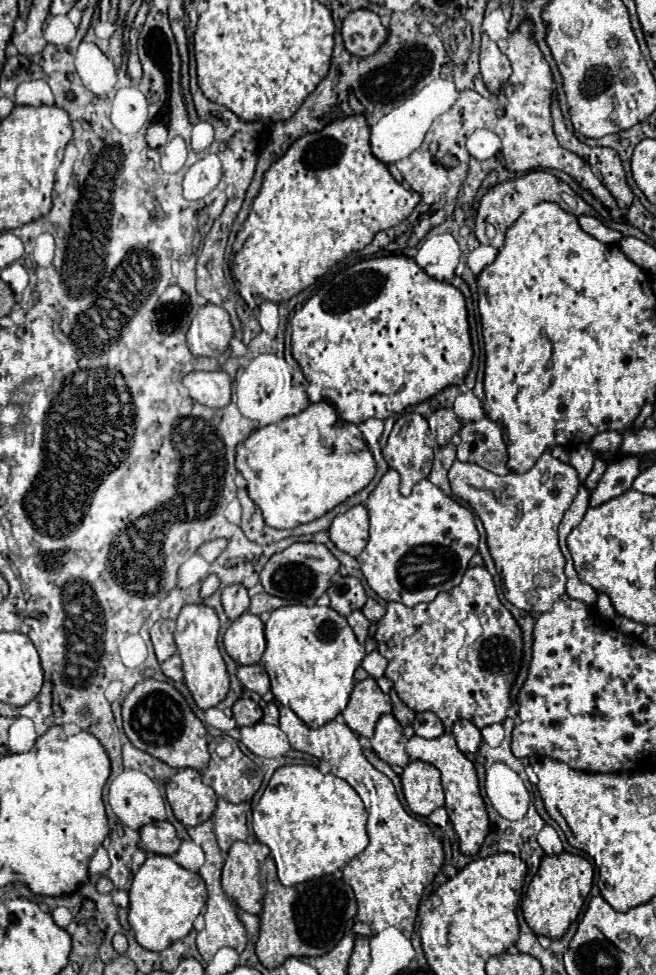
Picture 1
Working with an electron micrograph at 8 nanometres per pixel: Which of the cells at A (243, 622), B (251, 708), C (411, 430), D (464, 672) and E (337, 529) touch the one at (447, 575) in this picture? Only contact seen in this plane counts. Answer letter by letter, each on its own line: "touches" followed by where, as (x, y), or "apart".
A: apart
B: apart
C: touches (399, 482)
D: touches (434, 597)
E: touches (368, 528)

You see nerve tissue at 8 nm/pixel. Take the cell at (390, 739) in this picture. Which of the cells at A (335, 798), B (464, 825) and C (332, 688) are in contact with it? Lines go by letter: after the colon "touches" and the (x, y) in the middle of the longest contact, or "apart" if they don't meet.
A: apart
B: touches (406, 751)
C: apart

